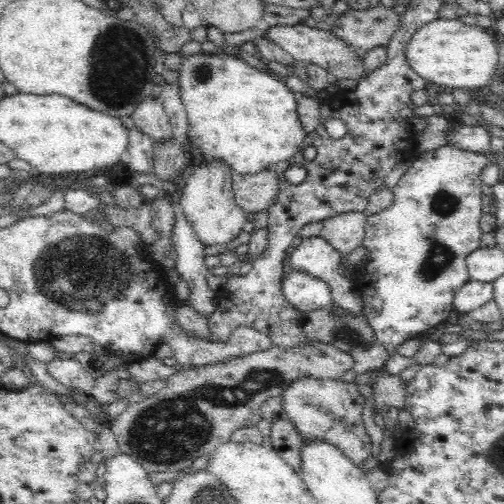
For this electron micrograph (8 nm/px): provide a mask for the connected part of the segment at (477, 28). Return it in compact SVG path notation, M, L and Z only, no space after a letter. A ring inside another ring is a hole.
M458 19L430 21L421 26L410 39L406 58L410 67L429 85L439 88L479 89L490 84L498 68L498 37L480 25L468 25Z

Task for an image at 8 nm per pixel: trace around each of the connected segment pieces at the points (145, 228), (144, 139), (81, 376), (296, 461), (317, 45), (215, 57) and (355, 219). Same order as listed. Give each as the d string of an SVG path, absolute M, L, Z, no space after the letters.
M146 201L136 210L124 211L118 207L105 208L110 213L111 226L127 226L133 228L139 236L139 240L149 246L158 240L159 233L153 227L153 208L149 201Z
M135 125L129 129L129 143L125 161L133 172L152 173L155 141L144 134Z
M54 358L47 364L49 375L64 387L77 390L87 395L95 384L95 378L88 374L77 360Z
M286 413L271 426L270 438L276 452L295 470L301 472L300 446L302 437Z
M300 22L298 25L275 26L266 28L266 34L272 42L278 43L295 62L305 60L313 63L314 66L320 66L330 77L335 79L352 78L360 79L367 77L368 69L364 67L364 61L352 50L352 47L338 38L331 30L323 31L316 27L308 27Z
M200 51L184 56L178 83L189 118L187 138L197 148L193 154L195 162L215 158L227 162L233 173L253 175L273 168L303 150L303 142L308 134L297 113L297 94L266 71L253 68L242 59L223 51L212 54Z
M347 212L324 219L321 236L342 253L342 256L347 256L363 244L366 218L364 213Z

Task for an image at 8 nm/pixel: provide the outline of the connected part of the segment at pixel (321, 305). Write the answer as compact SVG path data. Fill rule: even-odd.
M287 269L283 277L282 293L302 315L327 309L334 302L332 289L324 280L298 270Z

